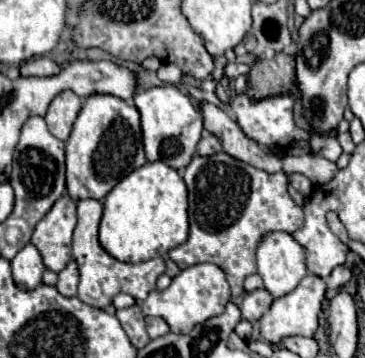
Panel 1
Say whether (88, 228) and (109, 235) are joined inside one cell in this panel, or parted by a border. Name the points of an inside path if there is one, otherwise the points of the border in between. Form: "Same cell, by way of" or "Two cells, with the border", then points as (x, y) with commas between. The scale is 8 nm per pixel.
Two cells, with the border (103, 202), (103, 215), (100, 221), (98, 239), (100, 245), (114, 259), (118, 259), (121, 262), (138, 264), (149, 261), (155, 256), (166, 257)

